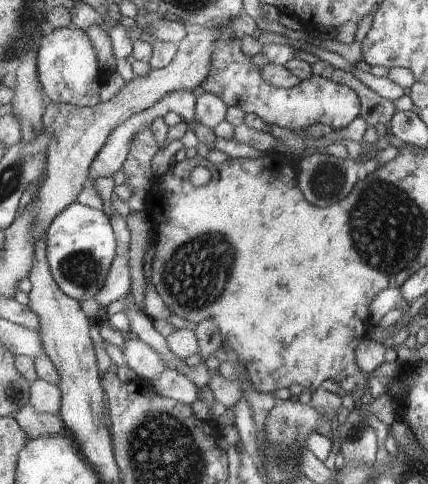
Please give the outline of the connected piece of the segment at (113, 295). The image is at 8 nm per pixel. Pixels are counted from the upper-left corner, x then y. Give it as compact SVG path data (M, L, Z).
M129 253L114 259L104 288L97 293L93 298L96 303L100 303L102 309L116 301L122 299L130 291L130 265L128 264Z

